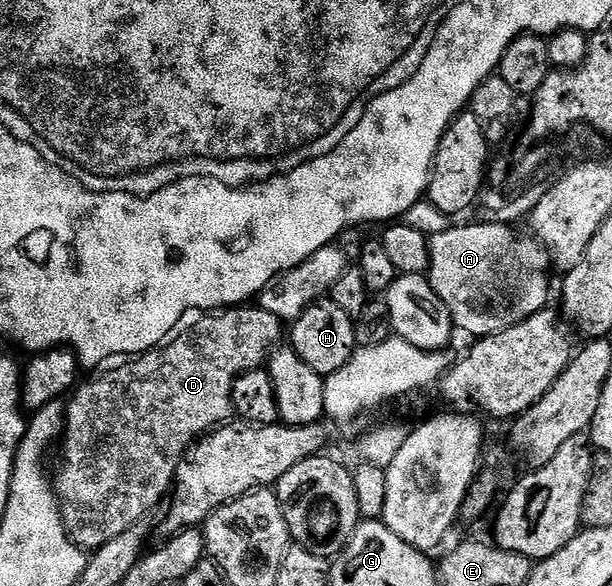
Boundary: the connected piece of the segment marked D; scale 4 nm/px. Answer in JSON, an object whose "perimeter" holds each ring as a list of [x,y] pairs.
{"perimeter":[[[257,306],[224,308],[211,311],[203,316],[206,317],[203,320],[196,321],[191,328],[183,327],[169,342],[153,348],[150,352],[143,352],[140,356],[135,356],[119,363],[122,364],[119,368],[114,368],[111,372],[106,372],[103,376],[98,376],[95,380],[88,381],[87,384],[85,382],[79,383],[69,397],[66,410],[66,428],[63,429],[60,437],[62,457],[58,460],[58,473],[53,473],[52,483],[54,495],[58,498],[58,506],[62,510],[62,521],[66,527],[66,533],[79,548],[83,550],[97,550],[104,547],[108,542],[112,542],[112,538],[116,538],[116,534],[124,534],[124,530],[128,530],[140,520],[147,519],[151,515],[149,512],[162,499],[164,499],[163,501],[167,499],[178,474],[178,463],[182,461],[182,457],[186,455],[191,445],[199,438],[207,435],[211,430],[225,425],[235,415],[234,399],[230,395],[234,389],[236,378],[240,378],[245,372],[259,371],[284,340],[283,320],[276,318],[276,314],[268,314],[268,310]]]}

